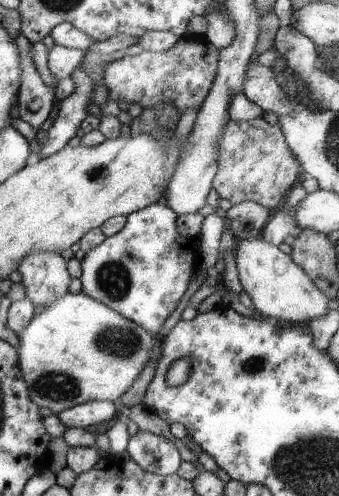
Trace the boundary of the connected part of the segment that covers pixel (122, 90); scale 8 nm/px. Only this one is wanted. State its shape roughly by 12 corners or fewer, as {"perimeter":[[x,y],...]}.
{"perimeter":[[206,36],[104,67],[109,98],[200,110],[218,76]]}

